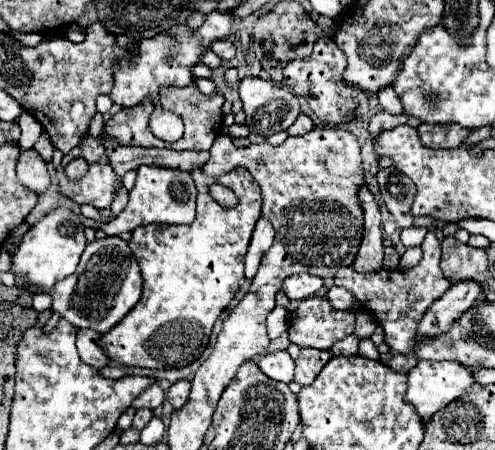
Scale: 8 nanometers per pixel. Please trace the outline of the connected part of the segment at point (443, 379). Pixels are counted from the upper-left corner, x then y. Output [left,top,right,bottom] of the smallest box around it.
[404,360,474,420]

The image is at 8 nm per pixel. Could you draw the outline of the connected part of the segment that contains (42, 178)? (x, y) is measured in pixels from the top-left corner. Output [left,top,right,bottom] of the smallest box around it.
[16,148,50,194]

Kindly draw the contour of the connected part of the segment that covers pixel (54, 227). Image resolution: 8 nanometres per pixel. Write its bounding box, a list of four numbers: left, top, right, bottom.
[8,206,86,288]

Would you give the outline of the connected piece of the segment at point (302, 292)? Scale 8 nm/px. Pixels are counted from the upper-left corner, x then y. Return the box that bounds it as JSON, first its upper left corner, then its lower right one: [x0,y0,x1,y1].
[284,274,324,300]

